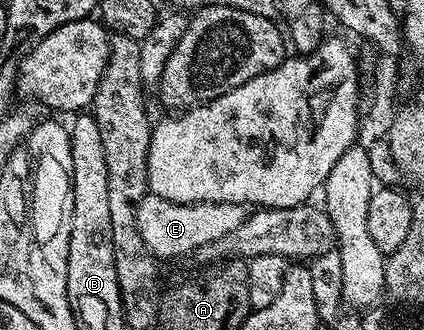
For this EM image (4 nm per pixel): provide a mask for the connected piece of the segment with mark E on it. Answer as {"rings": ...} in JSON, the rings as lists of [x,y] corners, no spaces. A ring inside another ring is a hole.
{"rings":[[[150,192],[135,207],[135,219],[141,240],[148,251],[159,260],[179,258],[182,254],[194,255],[197,248],[221,240],[221,236],[233,232],[246,221],[248,215],[248,211],[237,202],[181,204]]]}

